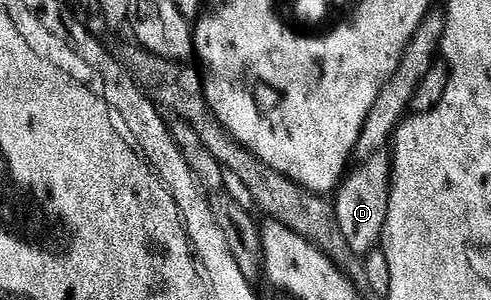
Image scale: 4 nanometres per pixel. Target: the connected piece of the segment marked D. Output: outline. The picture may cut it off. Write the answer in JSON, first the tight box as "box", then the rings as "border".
{"box":[333,151,391,257],"border":[[[386,151],[374,152],[368,160],[362,161],[358,166],[360,168],[352,167],[346,173],[343,183],[334,193],[333,203],[337,214],[337,226],[341,226],[341,234],[345,234],[345,242],[349,242],[349,250],[353,250],[356,256],[366,257],[368,252],[374,252],[380,247],[385,230],[385,218],[389,218],[391,157]]]}

